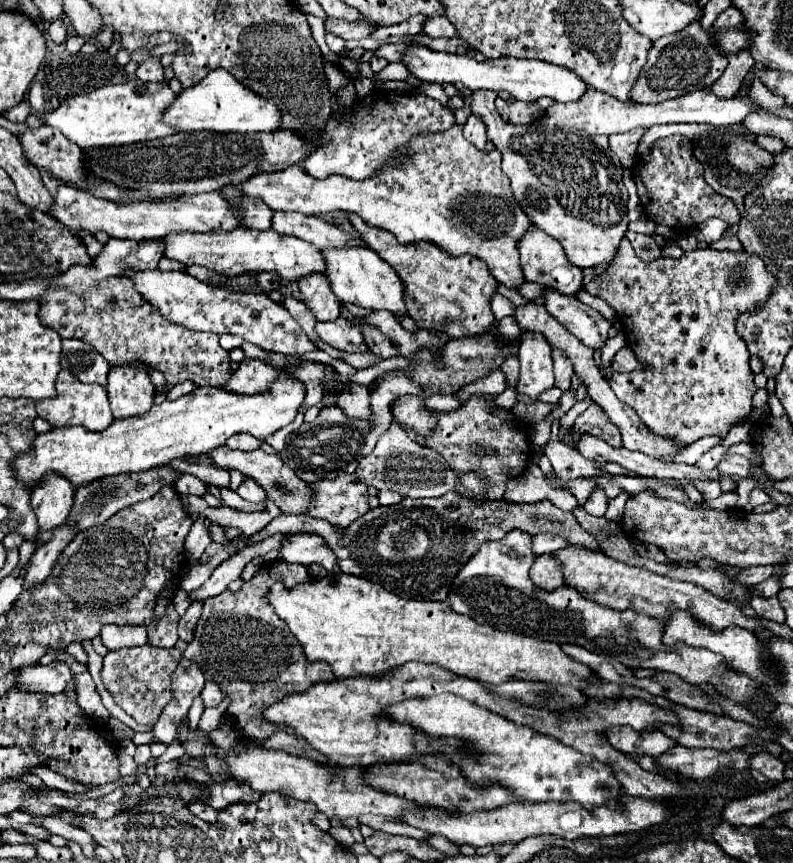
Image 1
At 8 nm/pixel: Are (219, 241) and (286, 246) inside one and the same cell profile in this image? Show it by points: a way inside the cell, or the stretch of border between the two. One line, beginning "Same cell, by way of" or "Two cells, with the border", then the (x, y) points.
Same cell, by way of (253, 247)

